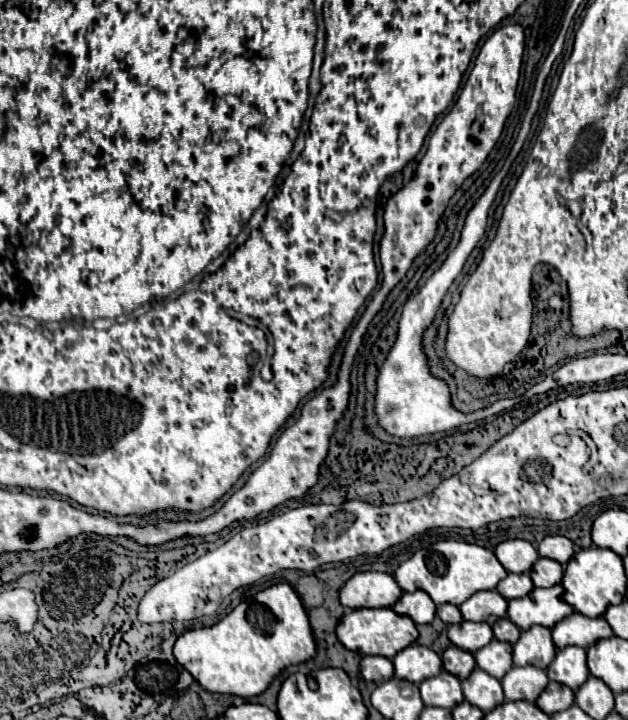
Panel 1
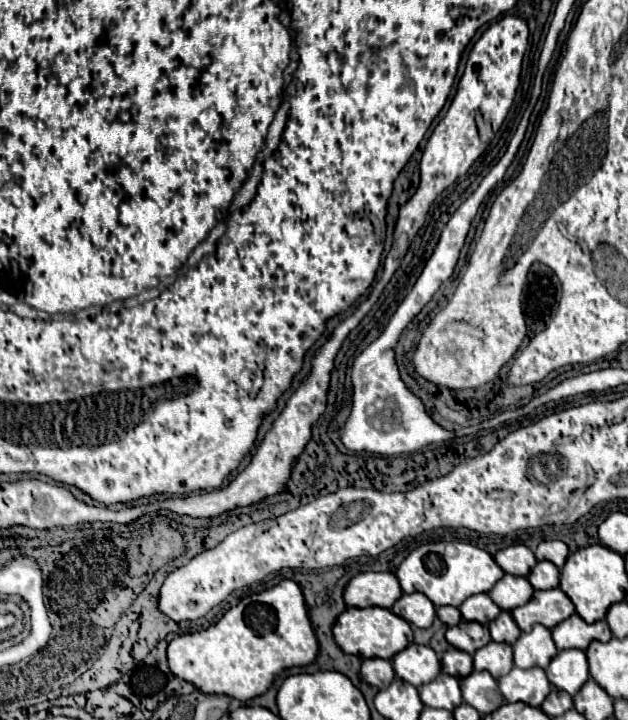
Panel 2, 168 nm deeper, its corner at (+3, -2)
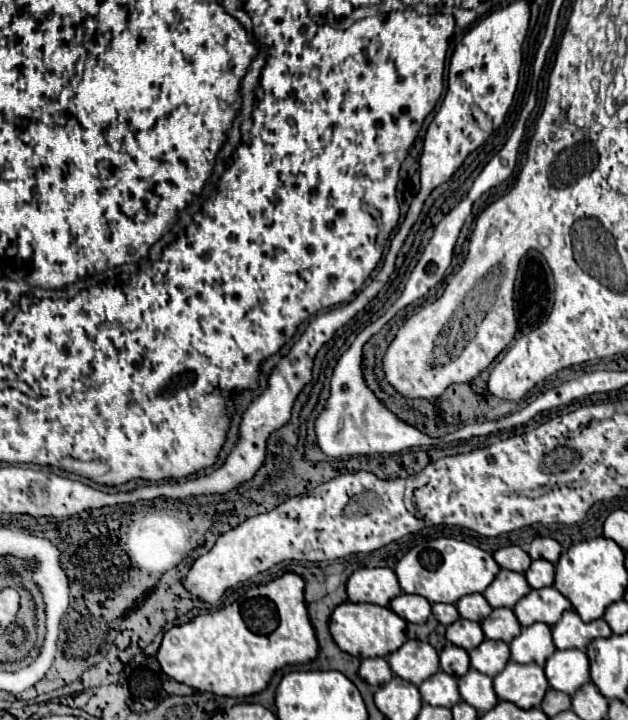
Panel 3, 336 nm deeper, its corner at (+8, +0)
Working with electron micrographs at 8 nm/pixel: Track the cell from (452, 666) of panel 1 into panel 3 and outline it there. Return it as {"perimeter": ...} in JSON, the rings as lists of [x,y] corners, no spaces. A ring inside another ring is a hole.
{"perimeter":[[[446,645],[440,653],[440,667],[452,677],[462,677],[470,669],[470,659],[466,649],[456,645]]]}

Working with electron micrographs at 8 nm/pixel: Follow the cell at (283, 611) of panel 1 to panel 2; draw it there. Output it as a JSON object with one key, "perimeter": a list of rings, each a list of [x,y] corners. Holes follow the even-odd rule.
{"perimeter":[[[281,581],[255,597],[241,599],[209,629],[175,637],[169,643],[167,659],[173,675],[193,683],[199,691],[247,701],[263,695],[283,669],[313,663],[317,649],[299,585]]]}

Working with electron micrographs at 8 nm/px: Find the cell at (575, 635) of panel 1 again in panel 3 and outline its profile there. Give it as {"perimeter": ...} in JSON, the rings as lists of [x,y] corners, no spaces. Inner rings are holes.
{"perimeter":[[[576,611],[562,613],[562,619],[552,627],[554,645],[558,649],[586,649],[592,639],[610,637],[612,631],[604,619],[596,619],[592,623],[584,623]]]}

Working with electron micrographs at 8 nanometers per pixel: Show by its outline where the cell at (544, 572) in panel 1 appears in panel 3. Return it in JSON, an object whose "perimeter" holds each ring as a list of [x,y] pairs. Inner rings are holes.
{"perimeter":[[[538,559],[538,561],[532,561],[530,569],[524,575],[532,589],[550,587],[554,583],[554,565],[550,565],[550,561]]]}

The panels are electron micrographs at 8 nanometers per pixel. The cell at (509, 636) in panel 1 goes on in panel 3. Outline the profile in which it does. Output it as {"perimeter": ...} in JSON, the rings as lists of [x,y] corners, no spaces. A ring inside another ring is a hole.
{"perimeter":[[[494,609],[484,621],[482,631],[486,639],[500,639],[504,643],[510,643],[520,633],[520,623],[512,609]]]}

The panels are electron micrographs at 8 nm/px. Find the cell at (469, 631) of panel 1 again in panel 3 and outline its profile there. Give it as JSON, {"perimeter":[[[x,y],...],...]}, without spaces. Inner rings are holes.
{"perimeter":[[[458,619],[456,623],[452,623],[446,631],[446,639],[466,651],[478,647],[484,641],[484,633],[480,623],[468,621],[468,619]]]}

